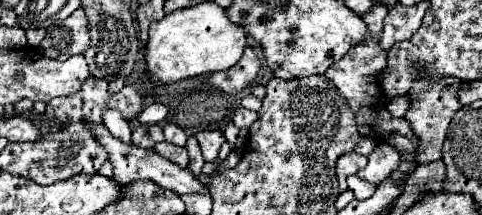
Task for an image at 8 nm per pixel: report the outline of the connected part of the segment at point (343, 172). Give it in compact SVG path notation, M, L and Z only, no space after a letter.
M348 152L344 154L342 158L338 158L338 164L336 164L336 176L338 176L338 182L340 182L340 192L348 190L348 184L346 184L346 178L356 174L360 168L364 168L368 162L366 156L362 154L356 154L356 152Z

